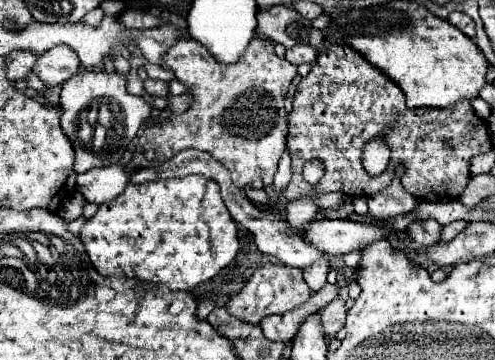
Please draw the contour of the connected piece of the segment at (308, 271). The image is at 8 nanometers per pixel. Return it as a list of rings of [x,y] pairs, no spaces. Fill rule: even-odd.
[[[321,258],[319,262],[313,262],[311,266],[303,268],[303,278],[305,278],[305,282],[309,284],[309,288],[311,288],[313,292],[321,290],[321,288],[327,284],[327,272],[329,272],[329,266],[331,266],[329,260]]]

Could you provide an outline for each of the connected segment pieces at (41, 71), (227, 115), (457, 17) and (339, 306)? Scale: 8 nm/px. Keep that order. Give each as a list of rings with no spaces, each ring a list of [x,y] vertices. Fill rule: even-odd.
[[[59,44],[37,58],[33,66],[33,74],[39,76],[39,80],[47,88],[51,88],[71,78],[77,72],[77,68],[79,68],[79,58],[73,54],[69,46]]]
[[[259,36],[249,42],[243,58],[231,66],[215,62],[203,46],[189,38],[179,40],[169,50],[163,66],[169,66],[175,78],[189,88],[193,96],[191,108],[185,114],[171,114],[169,120],[147,128],[127,170],[155,168],[171,160],[179,150],[197,148],[219,160],[231,172],[237,188],[265,188],[273,184],[287,138],[287,112],[283,104],[297,66],[279,58],[273,42]]]
[[[451,12],[447,20],[449,20],[455,28],[459,28],[465,36],[475,38],[475,22],[473,22],[467,14],[463,14],[463,12]]]
[[[335,298],[331,304],[327,304],[321,312],[319,312],[321,320],[323,320],[323,330],[325,334],[337,334],[343,326],[345,326],[345,316],[347,316],[347,306],[341,298]]]

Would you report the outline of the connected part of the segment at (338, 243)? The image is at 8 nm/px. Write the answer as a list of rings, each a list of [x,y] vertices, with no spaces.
[[[327,218],[315,220],[303,230],[303,238],[307,238],[307,242],[331,256],[341,256],[359,250],[375,240],[385,240],[387,236],[397,236],[397,232],[373,224]]]

